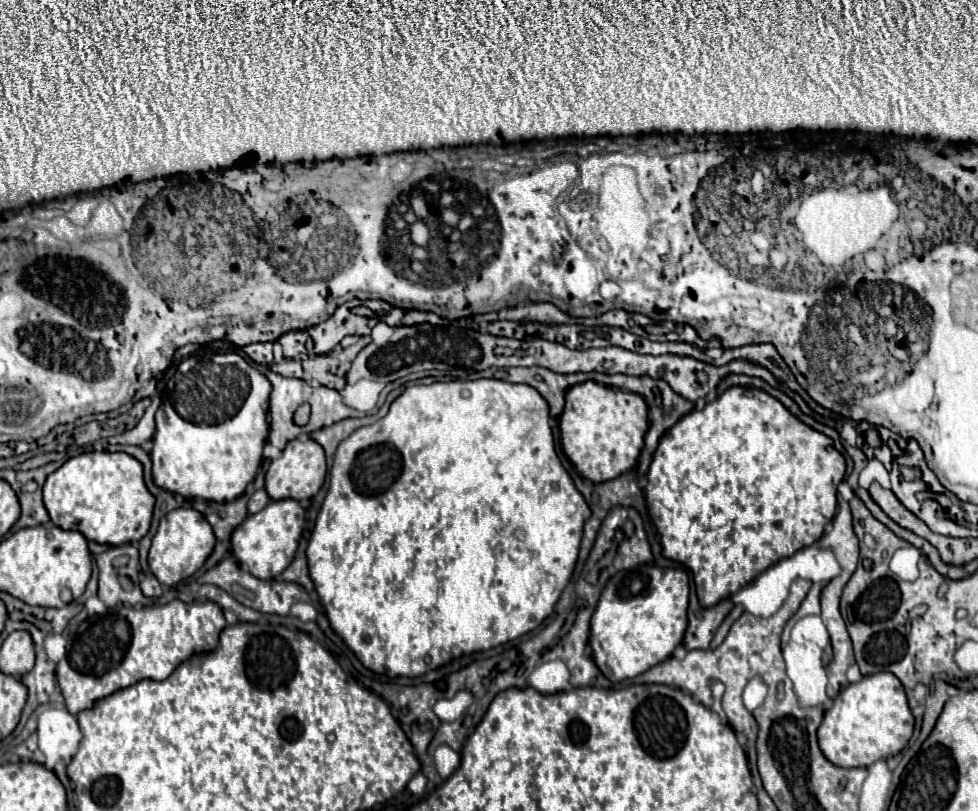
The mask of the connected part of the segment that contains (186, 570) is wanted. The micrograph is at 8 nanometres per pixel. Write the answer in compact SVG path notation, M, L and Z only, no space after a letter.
M175 509L161 519L159 529L153 537L147 557L149 571L159 579L161 585L173 587L179 581L191 577L205 563L205 559L213 551L213 545L215 545L213 529L201 513L197 513L195 509Z

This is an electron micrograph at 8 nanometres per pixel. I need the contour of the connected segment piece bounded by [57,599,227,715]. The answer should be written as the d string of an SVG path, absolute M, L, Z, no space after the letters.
M179 599L149 609L123 605L109 609L105 615L81 621L71 631L67 655L57 665L57 685L65 697L67 709L77 715L95 701L133 685L139 679L167 679L179 663L191 659L191 655L215 651L223 627L227 627L227 623L217 603L183 603Z

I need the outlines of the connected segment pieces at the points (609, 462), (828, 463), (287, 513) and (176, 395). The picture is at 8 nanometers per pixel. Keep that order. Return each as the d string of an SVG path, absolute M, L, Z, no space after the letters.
M585 381L573 385L565 395L565 409L559 417L561 449L583 477L593 483L605 483L637 466L647 427L649 419L643 397Z
M731 387L721 397L709 401L701 411L687 413L677 425L673 425L669 429L669 433L663 435L663 439L659 441L659 447L653 455L651 467L647 471L645 499L647 499L649 515L661 535L663 557L685 565L693 573L699 603L703 603L703 607L713 607L715 603L729 599L731 595L741 591L751 579L755 579L759 573L763 573L767 567L771 567L771 563L777 563L779 559L785 559L787 555L795 555L795 551L799 551L799 547L809 547L823 535L827 523L835 517L837 485L843 481L843 475L845 475L845 459L833 447L833 441L827 435L801 423L795 415L789 413L789 409L779 399L771 397L765 391L755 389L755 387Z
M271 501L263 511L249 515L239 527L235 527L235 531L231 533L231 551L235 559L245 565L257 579L275 579L293 561L303 523L305 511L297 501Z
M201 353L191 355L179 363L173 363L173 367L167 373L167 385L163 391L165 393L161 405L165 415L155 417L157 431L153 437L153 451L151 451L153 483L169 493L183 495L185 499L205 499L225 503L243 495L247 485L257 475L257 469L263 459L263 445L269 433L265 417L271 385L267 377L261 375L239 353L221 353L221 355Z

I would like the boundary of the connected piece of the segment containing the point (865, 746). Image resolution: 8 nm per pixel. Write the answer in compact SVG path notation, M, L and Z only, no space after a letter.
M875 673L863 677L859 683L851 683L845 691L841 691L835 697L835 703L831 709L825 711L823 723L817 729L817 741L823 751L823 755L837 767L869 767L871 763L879 759L889 759L897 755L911 739L915 727L915 719L907 705L907 695L901 685L901 681L891 673Z

